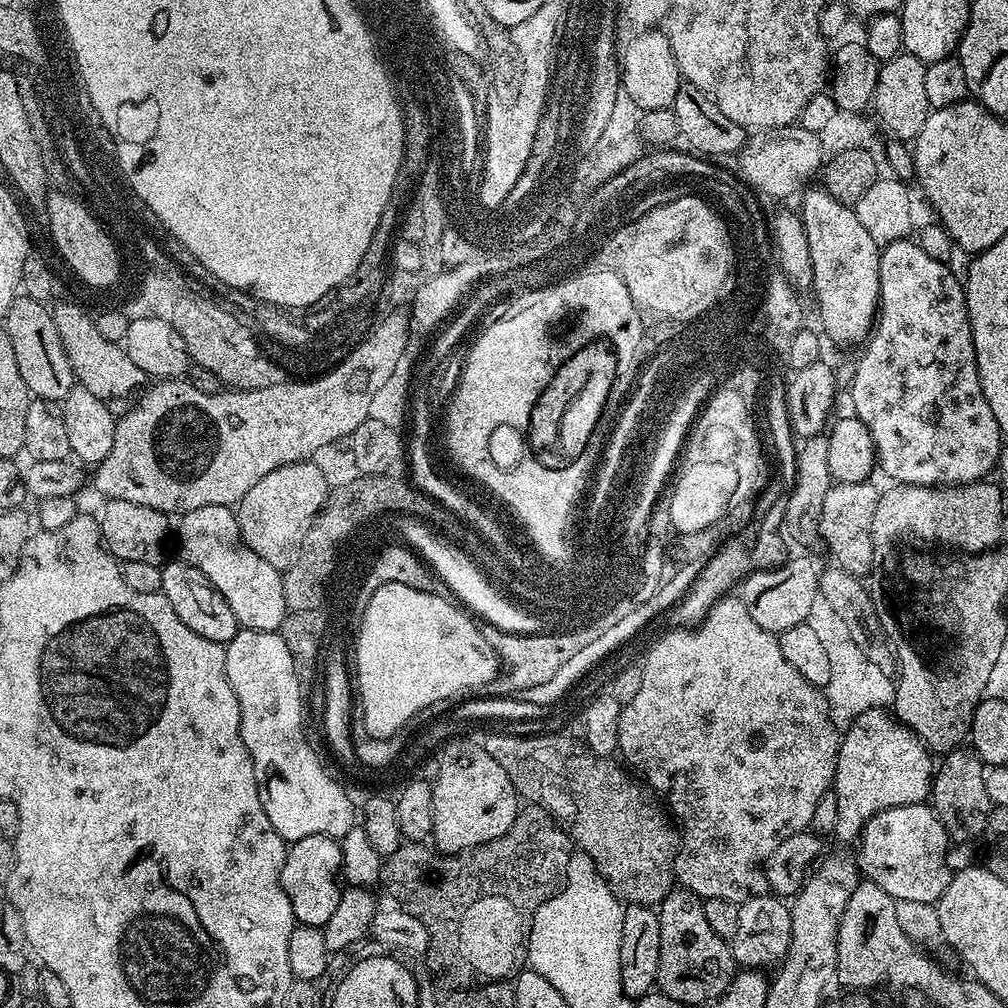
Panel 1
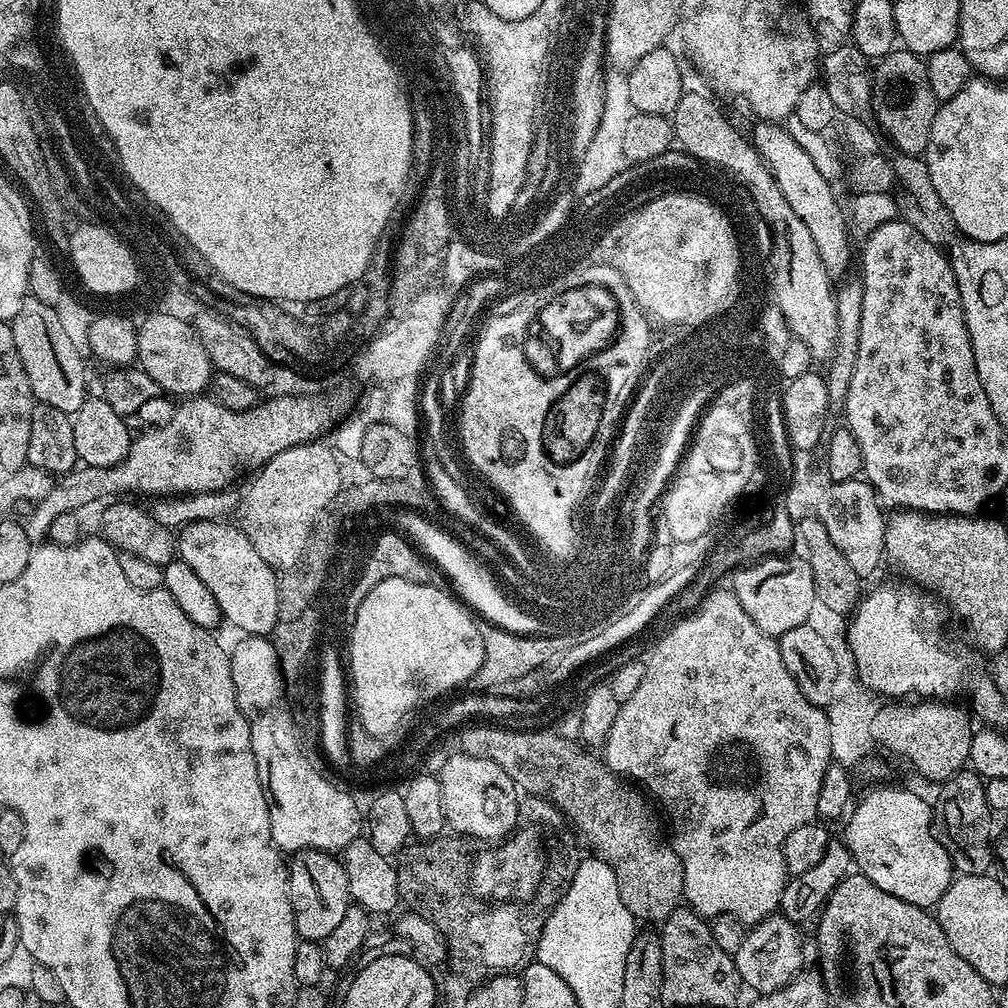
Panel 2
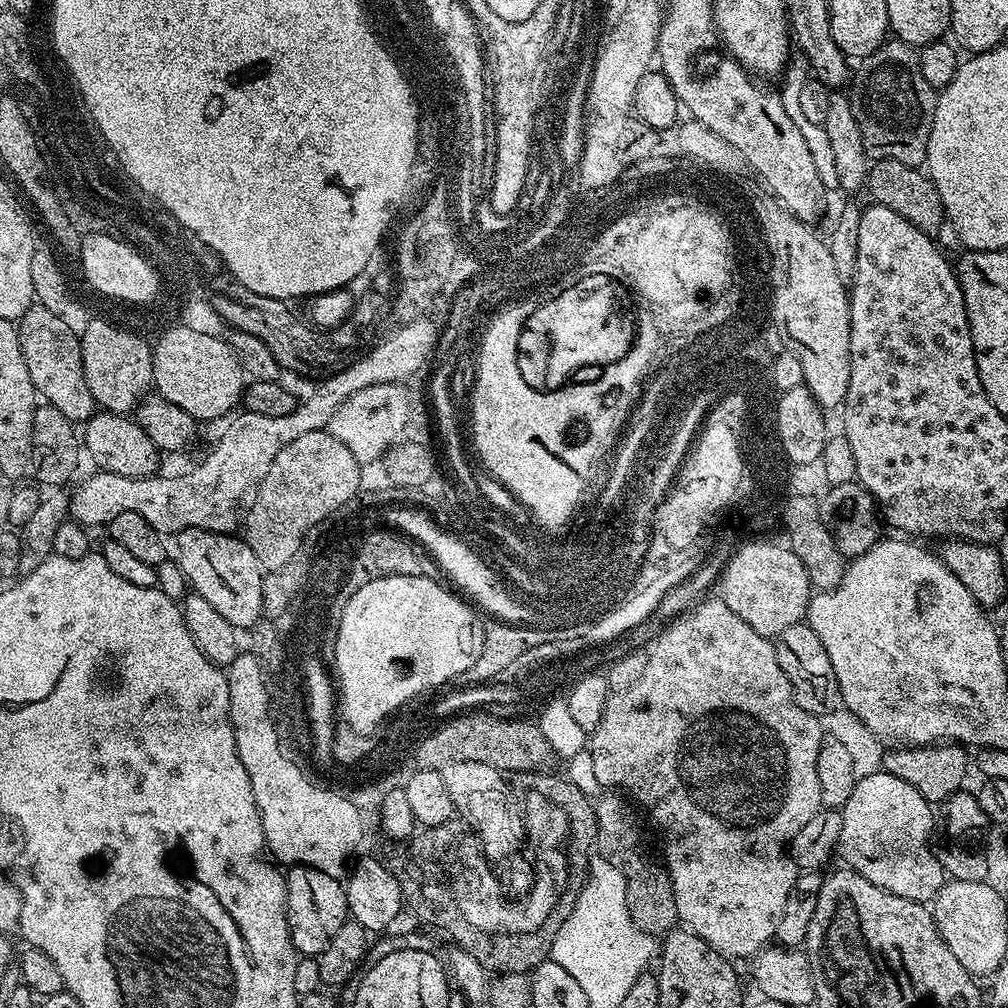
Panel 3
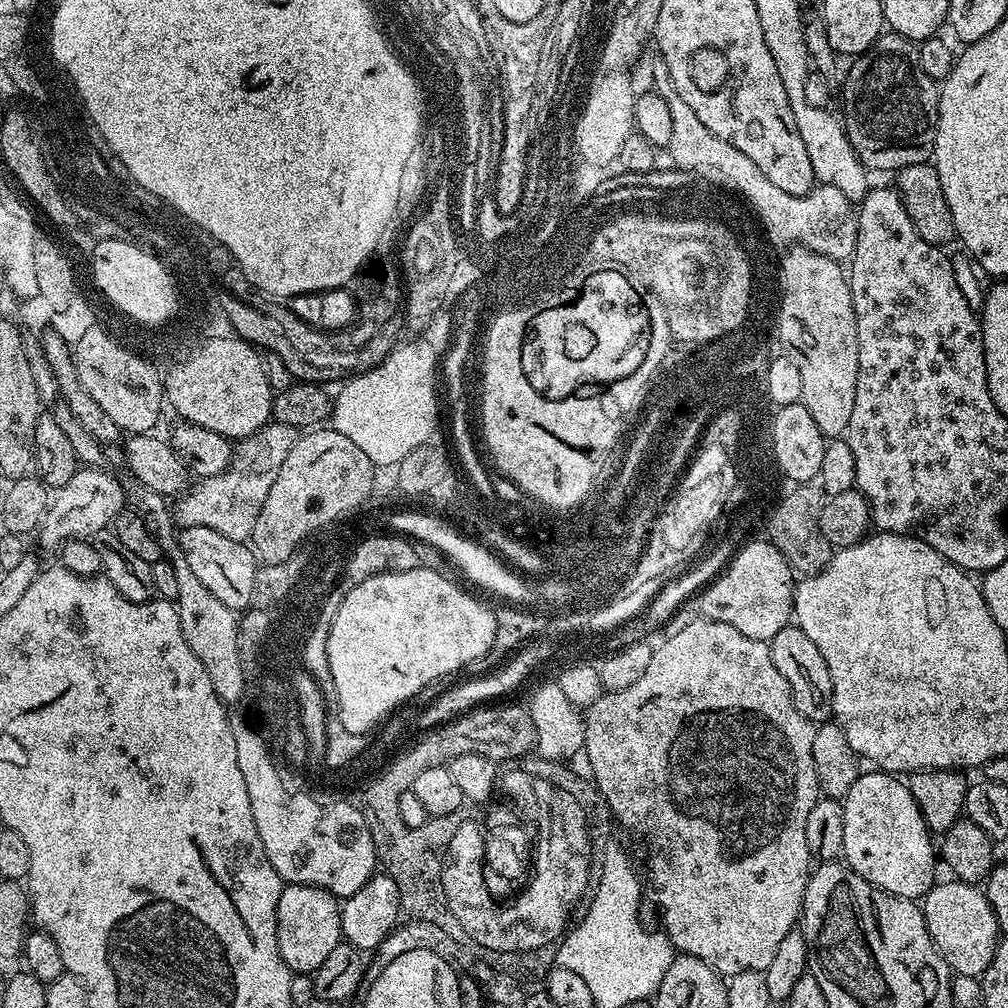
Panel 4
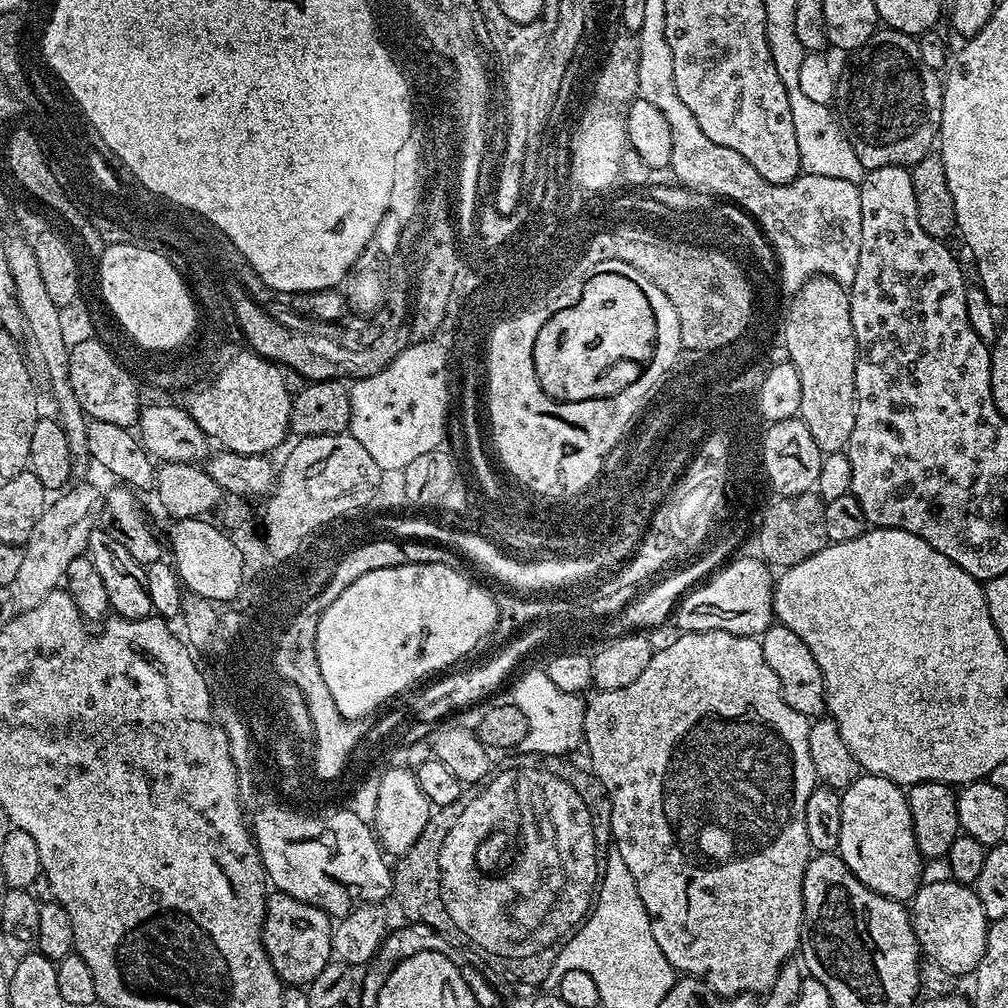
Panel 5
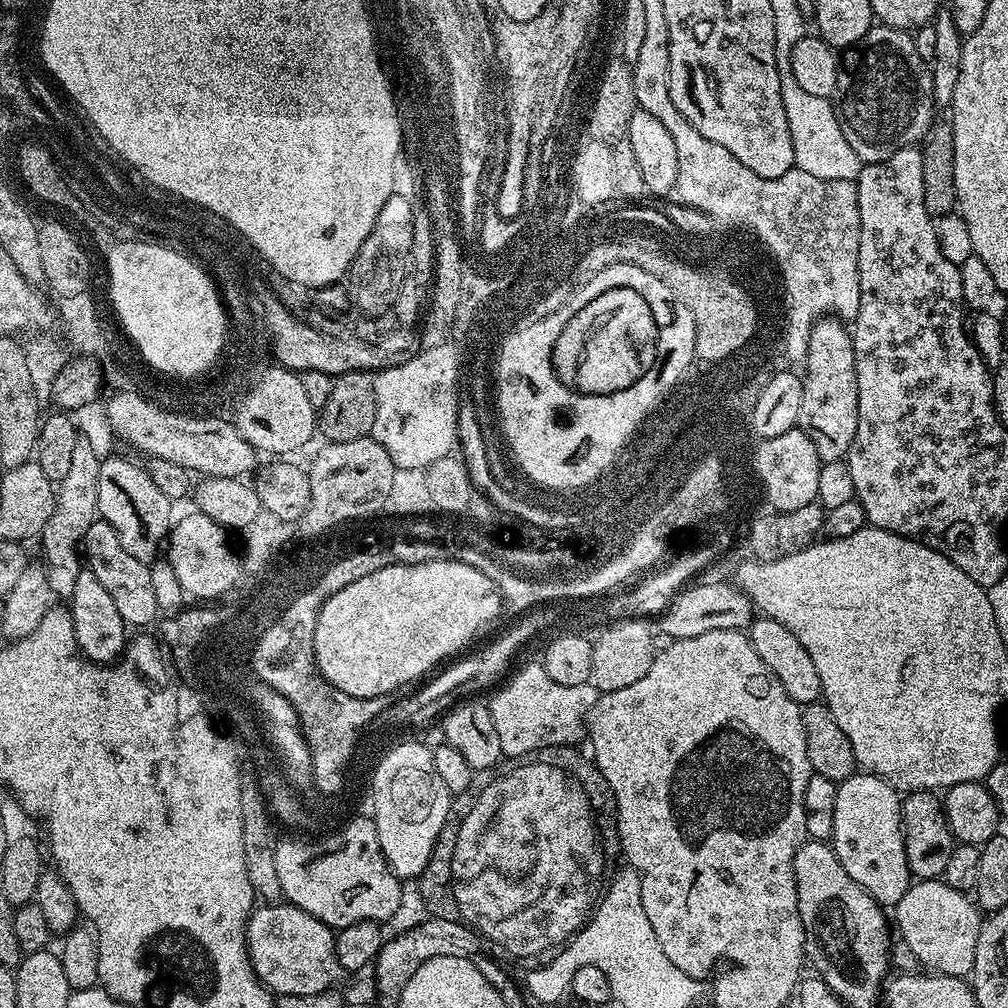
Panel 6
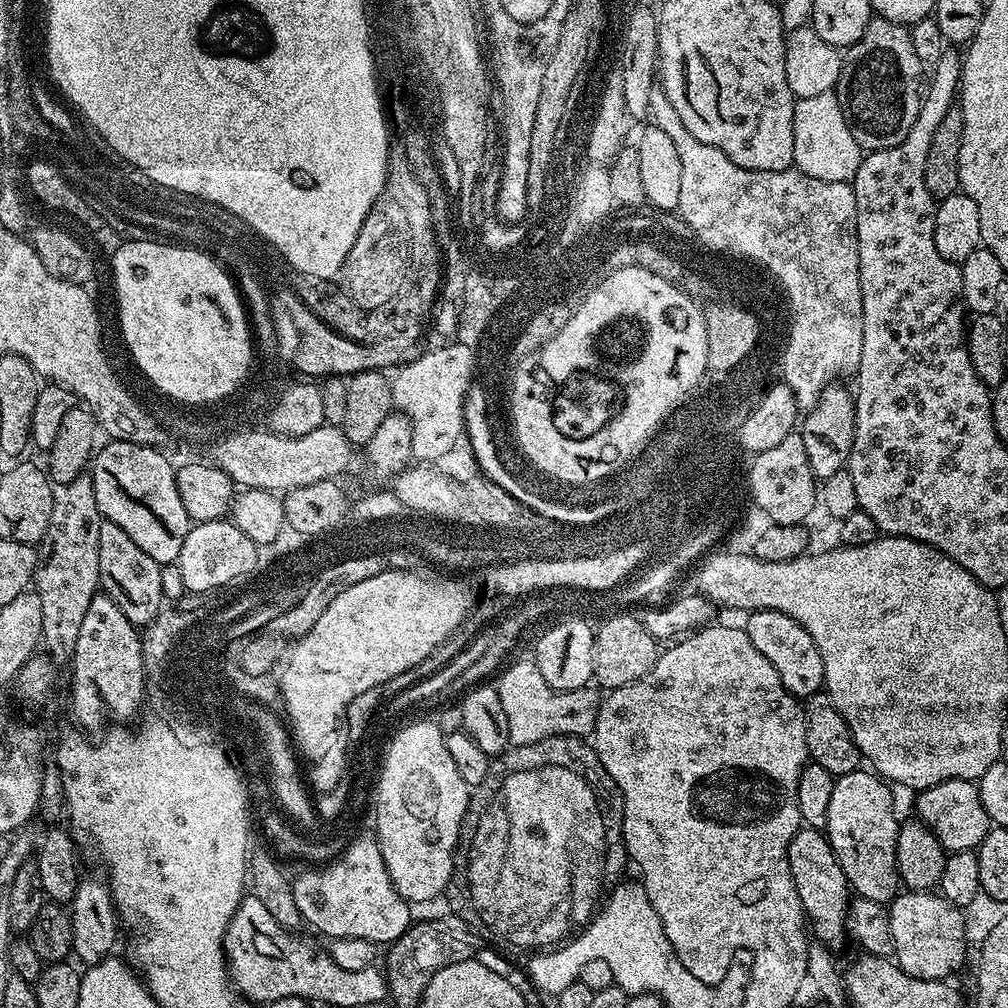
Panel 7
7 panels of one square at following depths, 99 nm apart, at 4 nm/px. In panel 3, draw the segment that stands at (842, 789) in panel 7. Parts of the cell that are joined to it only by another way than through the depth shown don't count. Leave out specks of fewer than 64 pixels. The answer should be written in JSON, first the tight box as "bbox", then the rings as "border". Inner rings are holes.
{"bbox":[838,770,946,902],"border":[[[881,770],[869,777],[857,779],[854,794],[850,794],[844,803],[838,852],[841,857],[844,855],[843,863],[847,867],[862,874],[862,878],[874,882],[874,886],[890,894],[898,894],[898,898],[931,902],[946,883],[944,867],[938,862],[934,851],[932,824],[934,828],[933,805],[922,798],[922,794],[918,794],[910,782],[902,782],[902,778]]]}

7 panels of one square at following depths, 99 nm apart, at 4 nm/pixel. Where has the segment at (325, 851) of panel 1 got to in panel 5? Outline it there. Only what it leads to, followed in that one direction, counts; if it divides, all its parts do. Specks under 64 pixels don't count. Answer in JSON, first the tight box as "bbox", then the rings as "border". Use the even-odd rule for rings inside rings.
{"bbox":[264,891,333,986],"border":[[[273,891],[264,911],[264,949],[280,976],[288,986],[307,986],[333,959],[333,917],[318,906],[310,906],[285,892]]]}

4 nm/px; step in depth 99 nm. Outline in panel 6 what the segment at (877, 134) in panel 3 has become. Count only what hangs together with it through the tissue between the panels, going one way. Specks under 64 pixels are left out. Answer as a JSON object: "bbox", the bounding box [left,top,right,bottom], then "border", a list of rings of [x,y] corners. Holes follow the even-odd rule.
{"bbox":[836,26,938,164],"border":[[[873,26],[871,30],[869,30],[869,32],[867,32],[861,40],[859,40],[859,42],[853,44],[851,48],[843,49],[842,55],[840,56],[840,87],[838,89],[836,117],[842,126],[842,134],[846,134],[846,142],[850,142],[850,146],[854,150],[854,154],[858,154],[858,158],[864,164],[882,162],[886,158],[890,158],[890,154],[898,154],[898,150],[919,145],[934,127],[934,121],[937,119],[935,116],[936,111],[938,111],[938,105],[936,103],[936,99],[934,98],[932,70],[925,60],[918,58],[918,50],[914,50],[914,42],[912,41],[912,37],[913,33],[903,28]]]}

